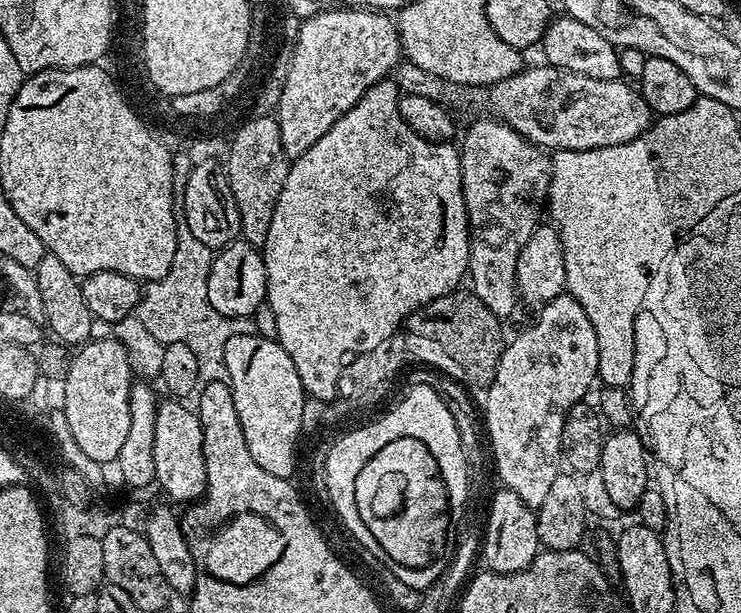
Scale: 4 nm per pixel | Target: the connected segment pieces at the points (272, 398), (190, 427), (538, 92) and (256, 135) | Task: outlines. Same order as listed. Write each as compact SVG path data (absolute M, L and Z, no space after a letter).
M251 331L234 334L226 342L224 357L228 371L228 383L232 385L234 394L234 410L238 410L238 422L242 422L242 434L246 438L246 447L254 462L266 470L266 474L274 474L278 478L288 480L295 475L292 469L292 443L301 433L296 431L296 425L302 427L302 410L305 402L304 387L298 378L298 370L294 370L294 362L290 362L290 354L281 346L279 340L268 340Z
M176 398L165 399L160 404L158 418L154 418L154 474L155 483L169 496L169 501L187 505L189 502L196 502L203 497L206 482L206 458L202 450L202 422L195 411L187 408L187 403Z
M541 64L536 68L521 69L517 75L489 85L486 98L493 115L508 124L516 132L527 137L537 147L545 150L564 151L598 149L602 146L616 146L632 141L650 128L654 113L644 97L633 85L623 79L608 80L589 78L562 67Z
M256 114L255 123L249 124L237 137L233 161L226 167L232 197L240 215L240 236L246 243L263 246L266 242L270 218L274 218L274 206L278 194L282 194L282 182L286 182L289 163L290 158L282 150L280 127L270 128L270 114Z

